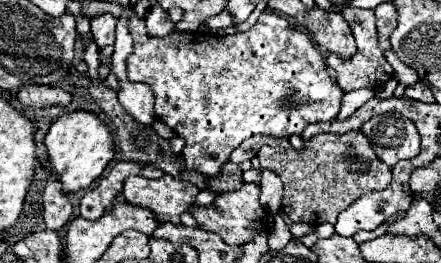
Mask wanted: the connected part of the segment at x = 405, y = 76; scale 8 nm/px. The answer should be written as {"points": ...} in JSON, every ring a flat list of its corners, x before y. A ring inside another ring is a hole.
{"points":[[391,50,385,54,385,58,389,60,389,64,393,66,393,70,395,70,395,76,397,76,397,80,401,82,401,84,405,84,407,88,409,86,415,86,417,82,419,82,419,76,417,76,417,72,413,70,413,68,409,68,409,66,405,66]]}

